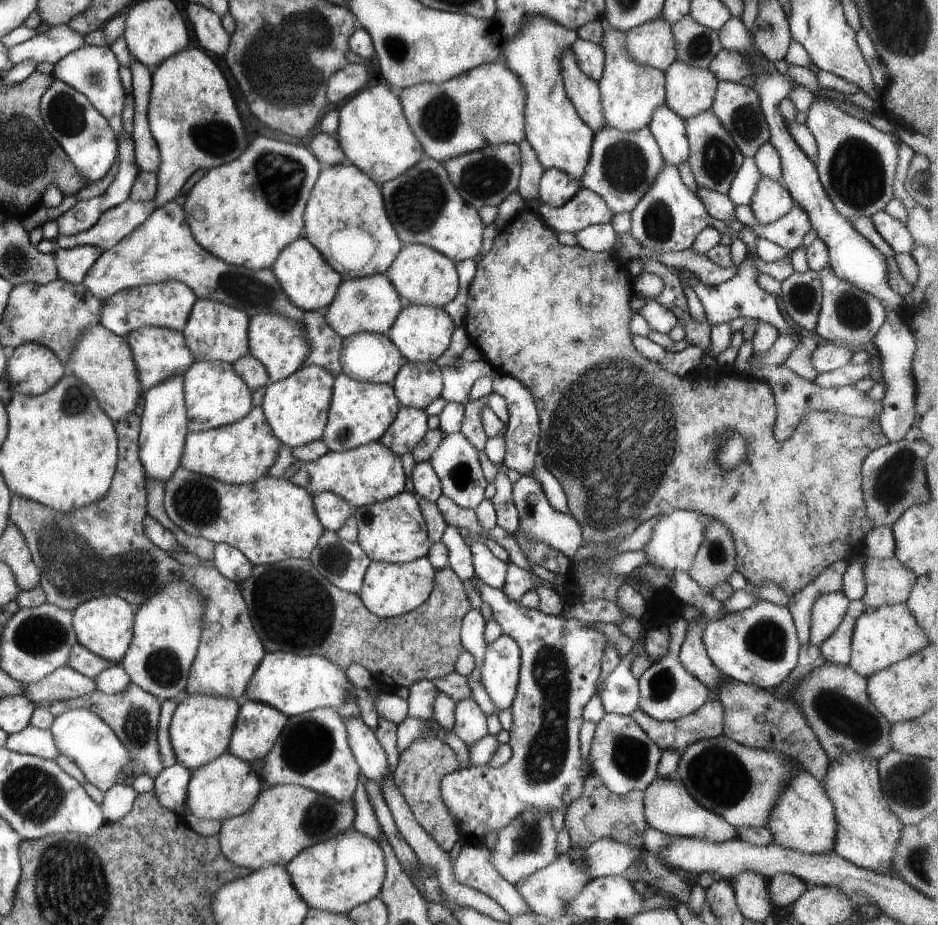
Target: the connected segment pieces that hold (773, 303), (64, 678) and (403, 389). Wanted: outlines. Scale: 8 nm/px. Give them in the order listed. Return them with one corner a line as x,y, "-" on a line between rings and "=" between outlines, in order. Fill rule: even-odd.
750,254
750,258
747,258
747,260
748,264
742,266
738,277
727,280
724,284
720,284
720,286
708,286
708,284
704,284
696,274
692,274
692,272
686,270
686,268
680,270
679,279
682,284
690,286
690,288
696,292
700,302
705,308
707,321
711,325
722,324
730,322
735,318
744,317
768,322
768,324
776,326
779,330
779,334
786,334
786,336
792,334
792,332
795,331
795,326
781,308
779,299
758,286
756,278
760,276
760,270
756,270
756,266
754,266
754,262
752,262
752,254
=
64,665
54,670
52,674
44,676
40,681
26,684
24,696
36,704
42,701
62,702
84,696
96,689
93,678
88,678
68,665
=
408,361
391,383
401,406
424,410
444,388
441,368
435,362

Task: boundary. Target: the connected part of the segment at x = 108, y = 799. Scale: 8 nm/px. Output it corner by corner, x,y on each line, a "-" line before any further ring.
123,780
110,786
105,791
100,806
107,822
122,820
132,810
136,796
138,796
138,793
134,790
134,786
132,784
126,785

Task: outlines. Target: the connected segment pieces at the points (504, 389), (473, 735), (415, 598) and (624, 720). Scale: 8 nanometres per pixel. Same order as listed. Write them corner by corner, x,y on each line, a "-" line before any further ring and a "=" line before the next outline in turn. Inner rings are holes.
496,373
492,379
493,392
501,394
508,402
509,420
505,428
506,456
503,463
509,470
516,470
522,475
528,475
534,470
534,466
539,460
540,425
536,402
528,387
511,375
=
473,698
456,702
453,733
468,746
488,734
488,716
=
428,556
406,563
371,561
366,569
363,585
358,595
370,612
379,617
395,617
414,610
428,600
434,588
435,574
435,568
=
606,713
596,725
591,743
591,770
600,776
601,782
614,794
622,795
631,790
645,791
657,778
662,752
631,715

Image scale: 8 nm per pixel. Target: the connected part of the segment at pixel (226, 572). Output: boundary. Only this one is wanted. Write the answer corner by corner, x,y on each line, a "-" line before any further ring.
216,543
213,561
216,570
236,584
248,578
248,574
253,570
253,564
246,555
235,546
226,543

